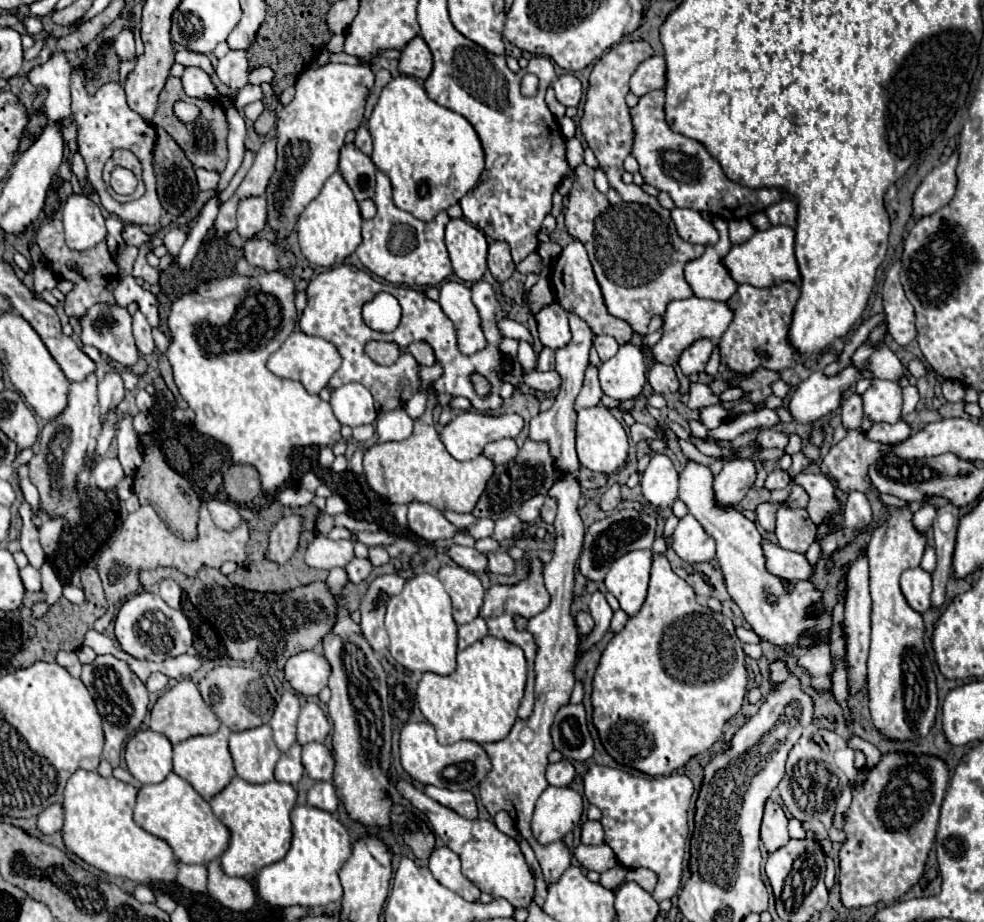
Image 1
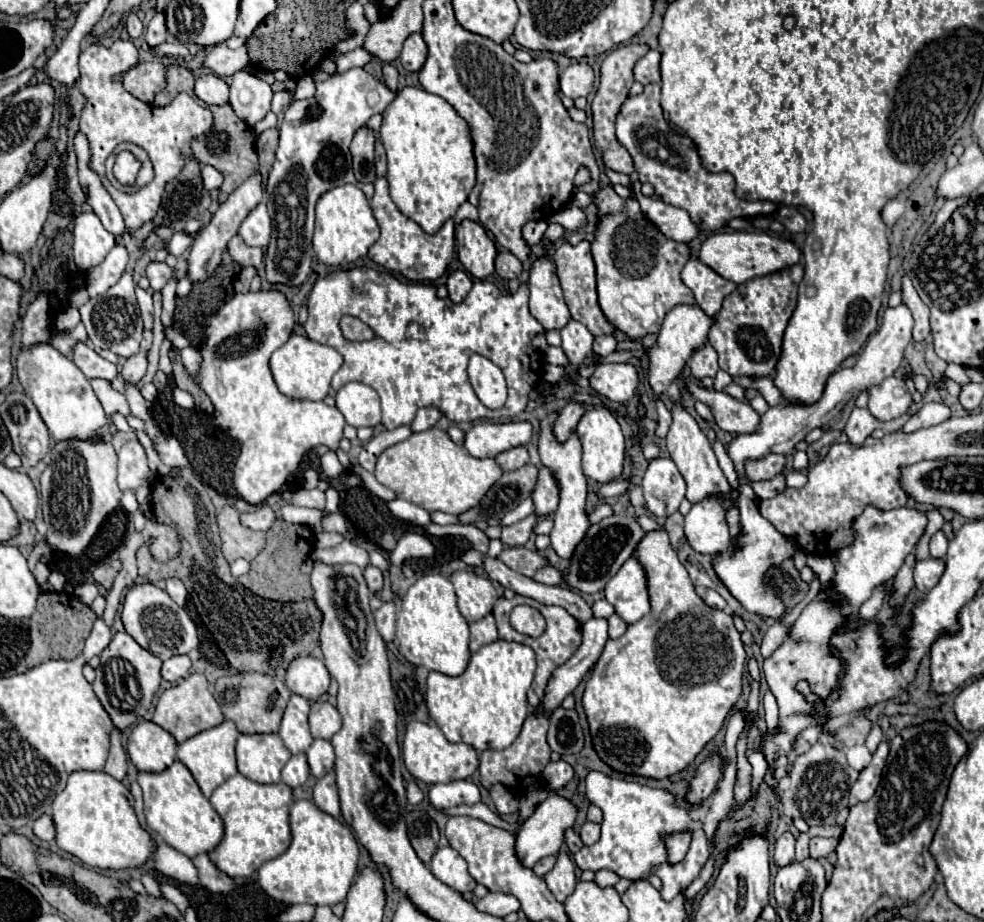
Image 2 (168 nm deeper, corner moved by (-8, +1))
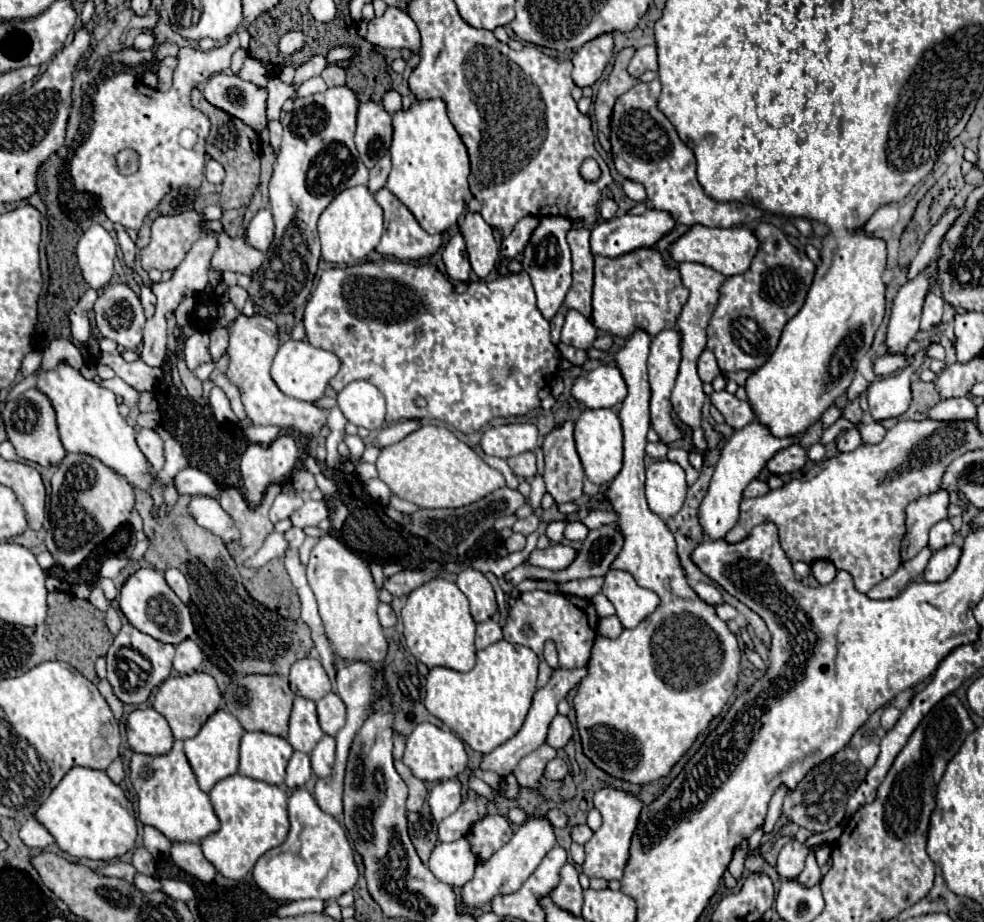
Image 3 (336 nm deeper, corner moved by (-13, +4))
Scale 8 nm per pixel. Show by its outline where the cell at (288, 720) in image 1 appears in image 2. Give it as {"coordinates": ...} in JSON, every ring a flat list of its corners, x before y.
{"coordinates":[[293,693,287,703,287,709,281,721,281,731,279,731,285,747,291,753,307,751,307,747,313,743,313,737,307,725,307,715,309,715,309,701]]}

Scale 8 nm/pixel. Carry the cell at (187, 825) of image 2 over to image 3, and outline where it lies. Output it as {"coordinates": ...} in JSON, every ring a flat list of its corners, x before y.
{"coordinates":[[180,740,174,742,170,752,160,756,134,752,128,770,130,770,130,782,138,794,138,820,142,824,154,826,170,842,200,844,200,840,208,836,208,832,216,832,216,824,220,822,212,812,208,794,202,792,196,782,196,776,188,764]]}

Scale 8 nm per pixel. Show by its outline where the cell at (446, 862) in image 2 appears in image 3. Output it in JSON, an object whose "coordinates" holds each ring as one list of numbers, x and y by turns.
{"coordinates":[[460,838,450,844,436,844,428,868,440,882,450,886,464,886,472,878,476,862,478,860,470,850,468,838]]}

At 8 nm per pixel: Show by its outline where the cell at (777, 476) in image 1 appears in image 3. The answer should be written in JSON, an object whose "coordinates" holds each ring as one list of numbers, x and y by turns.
{"coordinates":[[752,480,746,488,744,488,744,492,742,492,742,496,744,498,756,498,756,496,764,496,764,494,768,494,770,490,768,490,768,484,764,482,764,480]]}

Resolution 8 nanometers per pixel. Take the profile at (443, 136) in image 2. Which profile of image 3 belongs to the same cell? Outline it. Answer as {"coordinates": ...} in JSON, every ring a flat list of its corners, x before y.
{"coordinates":[[440,98,422,100,422,102,414,100,414,104,408,112,400,110,394,114,394,138,392,138,392,146,390,146,390,156,392,156,392,172,388,176,386,188,414,214,418,224,428,234,442,234,450,226,454,226,466,206,466,198,472,196,470,188,468,188,470,160,468,160,468,152,466,152,456,128,450,124,450,120,446,116,446,104]]}

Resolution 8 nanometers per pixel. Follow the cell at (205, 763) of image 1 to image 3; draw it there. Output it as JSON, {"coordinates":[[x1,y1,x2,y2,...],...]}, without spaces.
{"coordinates":[[220,708,206,720,206,724,198,732,198,736,184,740,184,752,188,756,188,762,194,770,194,774,196,774,198,786,204,792,210,792,210,788,218,780,228,778,228,776,238,772,238,746,240,746,240,738,242,738,244,732,246,730,238,722,238,718,234,718,230,712,224,712]]}

